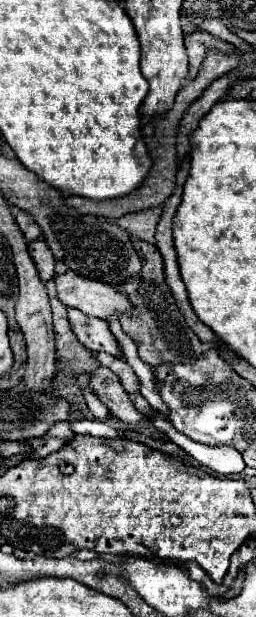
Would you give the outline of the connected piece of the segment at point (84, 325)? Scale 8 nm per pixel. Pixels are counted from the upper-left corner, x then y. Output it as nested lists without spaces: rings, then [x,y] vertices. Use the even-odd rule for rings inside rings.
[[[68,309],[68,321],[70,327],[76,335],[76,339],[90,351],[106,351],[114,357],[122,359],[122,351],[118,345],[118,339],[112,335],[112,331],[108,329],[108,323],[104,319],[96,319],[96,317],[86,317],[82,311],[78,309]]]

